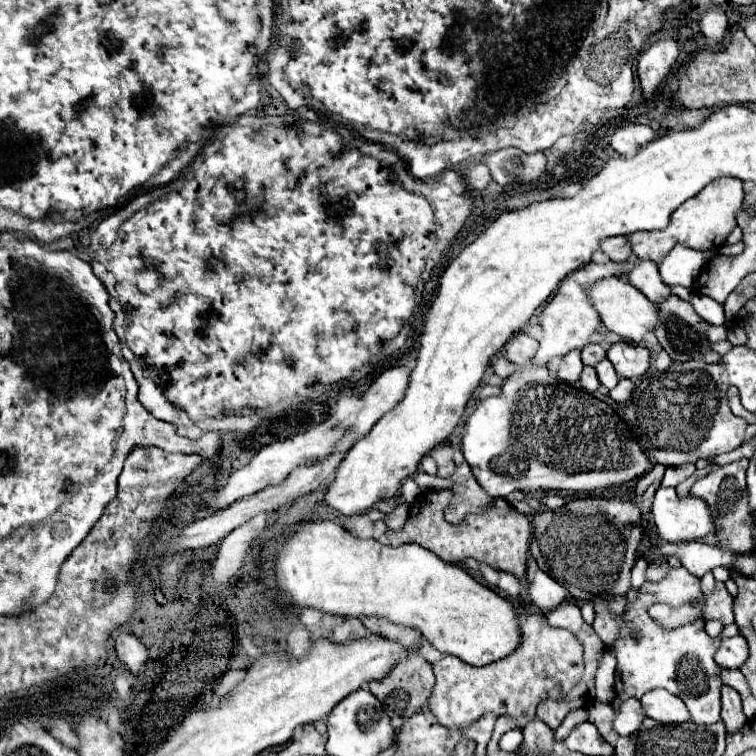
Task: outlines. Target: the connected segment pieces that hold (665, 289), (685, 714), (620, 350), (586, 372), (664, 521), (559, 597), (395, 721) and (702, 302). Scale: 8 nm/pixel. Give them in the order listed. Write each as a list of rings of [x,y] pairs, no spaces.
[[[637,260],[635,270],[629,272],[627,280],[655,304],[661,304],[671,296],[671,288],[661,280],[657,264],[651,260]]]
[[[665,690],[647,692],[641,698],[641,704],[647,716],[661,724],[681,724],[691,718],[685,702],[679,696],[673,696],[671,692],[665,692]]]
[[[631,342],[611,344],[611,348],[607,350],[607,358],[615,366],[617,374],[629,380],[637,380],[649,368],[649,350]]]
[[[585,366],[583,368],[583,372],[581,372],[581,386],[587,390],[587,392],[595,392],[601,384],[599,384],[599,378],[597,378],[597,374],[595,374],[595,368],[591,368],[591,366]]]
[[[659,488],[653,498],[651,514],[655,514],[655,524],[659,530],[659,536],[667,542],[691,542],[691,540],[701,540],[707,534],[713,534],[713,520],[709,516],[709,506],[701,502],[699,498],[679,498],[675,488]]]
[[[537,572],[533,582],[527,582],[527,594],[541,610],[553,610],[567,598],[567,590],[545,572]]]
[[[411,654],[405,660],[397,662],[397,668],[391,668],[389,674],[383,676],[381,680],[371,680],[369,690],[379,702],[383,702],[383,708],[389,714],[393,728],[399,730],[413,714],[427,710],[427,702],[429,702],[429,694],[431,694],[433,684],[435,684],[435,676],[433,676],[431,664],[425,658]]]
[[[695,294],[693,300],[691,300],[693,308],[697,310],[697,314],[709,322],[709,324],[725,324],[725,312],[723,312],[723,306],[707,296],[701,296],[701,294]]]

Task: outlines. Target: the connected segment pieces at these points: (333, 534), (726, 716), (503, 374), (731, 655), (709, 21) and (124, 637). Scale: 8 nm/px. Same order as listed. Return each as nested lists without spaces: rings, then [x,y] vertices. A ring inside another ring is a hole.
[[[317,520],[317,522],[303,522],[299,526],[297,532],[293,532],[293,536],[285,538],[279,548],[277,548],[277,556],[275,556],[275,570],[277,570],[277,584],[281,586],[281,590],[291,598],[291,602],[299,608],[319,608],[323,612],[329,614],[337,614],[337,616],[379,616],[379,618],[387,618],[393,624],[401,624],[401,626],[409,626],[419,630],[427,642],[431,642],[439,652],[443,654],[453,654],[457,658],[461,658],[467,664],[473,666],[485,666],[491,664],[495,660],[501,660],[505,656],[509,656],[509,652],[513,652],[513,648],[517,648],[517,644],[521,642],[521,630],[519,630],[519,622],[517,622],[517,614],[515,608],[511,606],[511,602],[507,602],[505,598],[501,598],[497,592],[493,592],[487,586],[481,586],[479,582],[475,582],[465,570],[461,570],[455,564],[447,564],[443,560],[439,560],[433,552],[421,548],[419,544],[405,544],[405,546],[383,546],[377,540],[361,540],[353,534],[349,534],[347,530],[343,530],[339,524],[335,522],[325,522],[325,520]]]
[[[729,686],[721,688],[721,720],[727,728],[727,732],[737,732],[737,728],[741,728],[741,724],[747,722],[743,708],[741,708],[741,696],[737,696],[737,692]]]
[[[497,356],[491,366],[493,366],[495,374],[497,374],[501,380],[507,380],[507,378],[517,370],[517,366],[515,366],[513,362],[509,362],[507,358],[503,358],[503,356]]]
[[[743,636],[723,638],[721,648],[715,654],[715,662],[721,668],[739,668],[747,660],[747,656],[749,656],[749,650]]]
[[[711,8],[711,10],[707,10],[705,14],[703,14],[703,18],[701,18],[701,32],[705,34],[705,38],[709,38],[709,40],[713,40],[713,42],[723,42],[723,38],[725,38],[725,34],[727,34],[727,28],[729,28],[729,24],[727,24],[727,18],[725,18],[725,12],[721,10],[721,8]]]
[[[121,632],[117,638],[115,638],[115,652],[117,652],[117,658],[129,668],[131,674],[139,674],[139,670],[143,668],[143,664],[147,662],[149,658],[149,650],[139,642],[139,638],[135,638],[133,634],[129,632]]]

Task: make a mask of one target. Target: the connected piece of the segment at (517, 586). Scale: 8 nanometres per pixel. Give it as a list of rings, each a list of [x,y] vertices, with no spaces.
[[[501,572],[499,576],[499,590],[503,590],[507,596],[519,596],[521,594],[521,582],[509,574],[509,572]]]

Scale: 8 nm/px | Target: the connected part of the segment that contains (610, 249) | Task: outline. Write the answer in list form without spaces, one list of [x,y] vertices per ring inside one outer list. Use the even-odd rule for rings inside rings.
[[[613,236],[613,238],[605,238],[601,242],[601,250],[613,260],[613,262],[627,262],[633,254],[631,244],[625,236]]]

